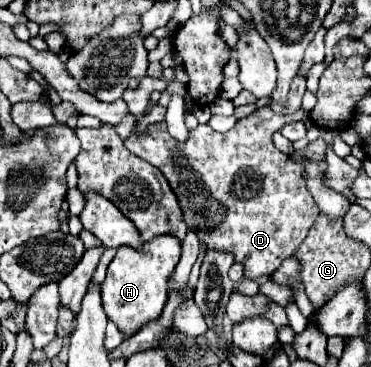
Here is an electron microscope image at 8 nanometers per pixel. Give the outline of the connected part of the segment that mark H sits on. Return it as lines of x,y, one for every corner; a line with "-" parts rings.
159,236
143,244
143,250
119,248
107,268
107,278
101,286
103,310
111,322
117,324
119,332
129,338
143,324
157,320
167,302
167,280
173,274
181,256
181,244
173,236

